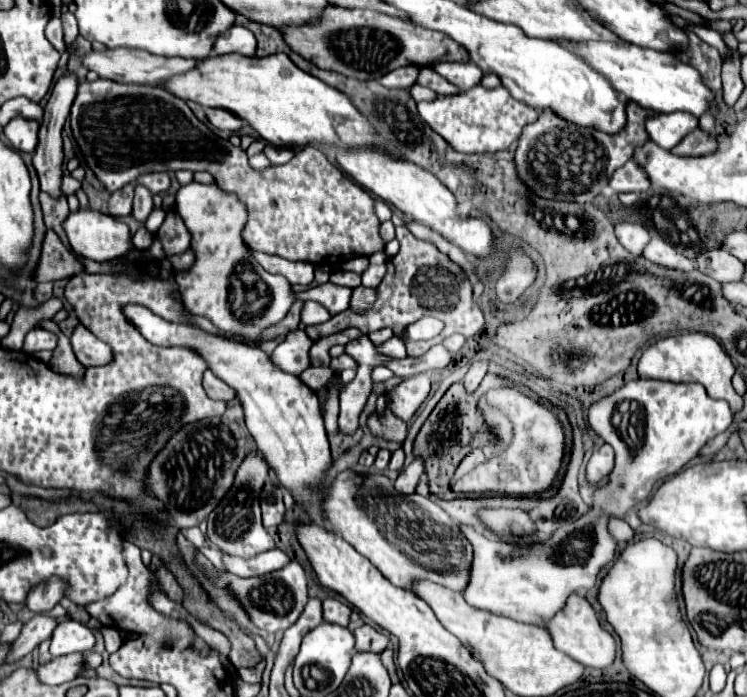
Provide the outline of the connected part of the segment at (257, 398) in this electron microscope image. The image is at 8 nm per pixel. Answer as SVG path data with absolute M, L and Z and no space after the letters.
M131 303L123 309L125 317L149 343L191 347L191 351L201 355L207 367L219 379L223 379L237 391L237 399L245 409L247 429L257 441L259 453L265 457L269 469L277 475L281 485L293 493L295 501L305 507L313 523L331 529L321 509L323 491L315 491L315 487L323 481L325 471L331 465L331 451L323 427L323 415L317 393L311 391L297 375L279 369L261 347L247 347L245 343L211 335L187 323L171 323L143 305Z

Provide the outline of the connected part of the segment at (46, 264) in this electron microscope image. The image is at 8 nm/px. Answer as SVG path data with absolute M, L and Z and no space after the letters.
M47 229L43 247L41 247L41 259L33 279L37 283L57 281L57 279L69 279L81 271L83 267L77 261L77 257L59 241L59 237L51 229Z

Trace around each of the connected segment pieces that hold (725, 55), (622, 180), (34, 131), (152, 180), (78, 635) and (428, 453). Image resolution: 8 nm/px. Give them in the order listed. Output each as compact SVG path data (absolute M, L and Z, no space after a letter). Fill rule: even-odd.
M691 25L691 27L687 27L687 29L693 31L693 33L697 33L705 43L715 45L715 47L719 49L719 53L721 53L721 61L723 61L723 63L725 63L727 59L731 59L731 51L727 49L725 41L723 41L721 35L719 35L717 31L713 31L709 25Z
M629 161L629 163L625 163L623 167L619 167L619 169L613 173L609 185L611 185L617 193L643 193L651 187L651 181L649 181L647 173L645 173L637 163Z
M11 119L5 125L5 137L9 139L9 143L17 149L17 151L27 151L33 153L37 147L37 135L39 135L39 121L33 119Z
M151 173L151 175L141 175L137 181L137 185L147 187L153 193L165 193L169 189L169 177L167 173Z
M63 621L51 635L51 655L61 657L67 653L87 653L95 645L93 631L77 621Z
M459 381L449 387L449 391L431 411L429 419L423 423L423 427L415 439L413 451L415 451L415 455L421 455L425 459L431 493L435 493L441 499L455 499L457 495L451 491L449 481L451 481L457 465L471 451L471 447L479 447L485 443L489 443L489 433L485 431L485 427L481 423L481 415L477 415L477 397L467 395Z

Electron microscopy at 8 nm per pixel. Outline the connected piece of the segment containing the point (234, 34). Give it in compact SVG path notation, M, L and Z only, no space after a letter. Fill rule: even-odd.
M233 25L223 35L217 37L213 45L215 55L227 55L227 53L241 53L241 55L255 55L257 41L255 35L239 25Z

